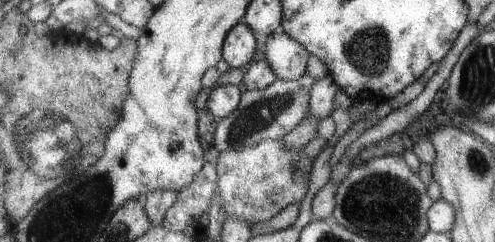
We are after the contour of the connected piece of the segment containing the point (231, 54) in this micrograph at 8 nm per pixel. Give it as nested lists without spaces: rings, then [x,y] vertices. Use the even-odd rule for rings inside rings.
[[[245,22],[237,24],[226,37],[222,59],[230,63],[230,67],[243,67],[251,63],[257,51],[257,39],[254,29]]]

